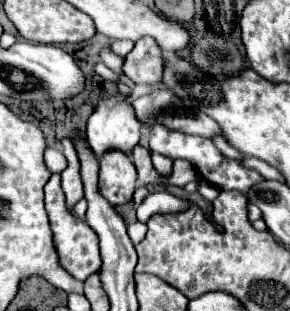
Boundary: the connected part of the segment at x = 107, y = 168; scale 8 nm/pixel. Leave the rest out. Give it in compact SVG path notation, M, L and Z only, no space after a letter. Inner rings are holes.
M109 151L101 157L99 191L111 205L123 205L131 201L135 191L137 171L129 153Z

